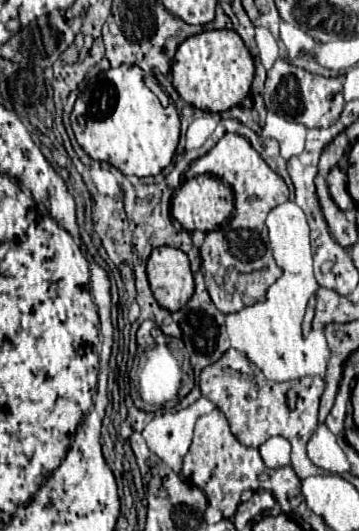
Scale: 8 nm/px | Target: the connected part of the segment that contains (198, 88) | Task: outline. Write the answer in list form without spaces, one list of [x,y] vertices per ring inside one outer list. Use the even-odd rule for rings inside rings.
[[[211,29],[191,35],[179,45],[171,65],[173,87],[177,93],[189,105],[209,113],[221,113],[239,105],[251,89],[253,73],[255,67],[249,51],[243,39],[231,29]]]

